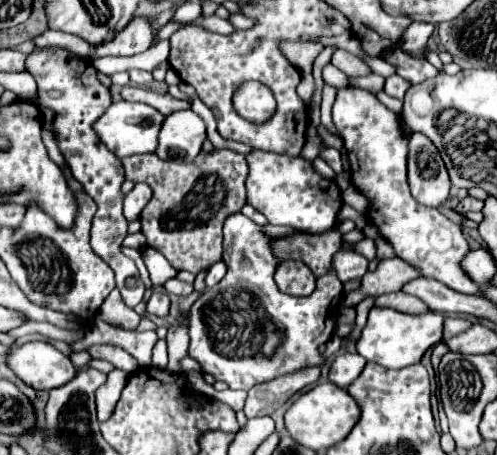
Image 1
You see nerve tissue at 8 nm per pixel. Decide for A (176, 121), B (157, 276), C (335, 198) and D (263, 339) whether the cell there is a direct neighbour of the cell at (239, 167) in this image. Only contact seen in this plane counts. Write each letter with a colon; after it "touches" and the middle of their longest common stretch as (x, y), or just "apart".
A: touches (176, 160)
B: touches (163, 256)
C: touches (246, 177)
D: touches (222, 231)

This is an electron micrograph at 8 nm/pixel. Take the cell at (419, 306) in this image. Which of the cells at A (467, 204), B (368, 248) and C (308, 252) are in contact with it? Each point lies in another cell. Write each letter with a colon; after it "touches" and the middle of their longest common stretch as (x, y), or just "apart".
A: apart
B: apart
C: apart

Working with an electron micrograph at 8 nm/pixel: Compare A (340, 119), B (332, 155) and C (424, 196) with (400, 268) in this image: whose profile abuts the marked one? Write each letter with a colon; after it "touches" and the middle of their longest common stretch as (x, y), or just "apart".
A: touches (411, 264)
B: apart
C: apart

